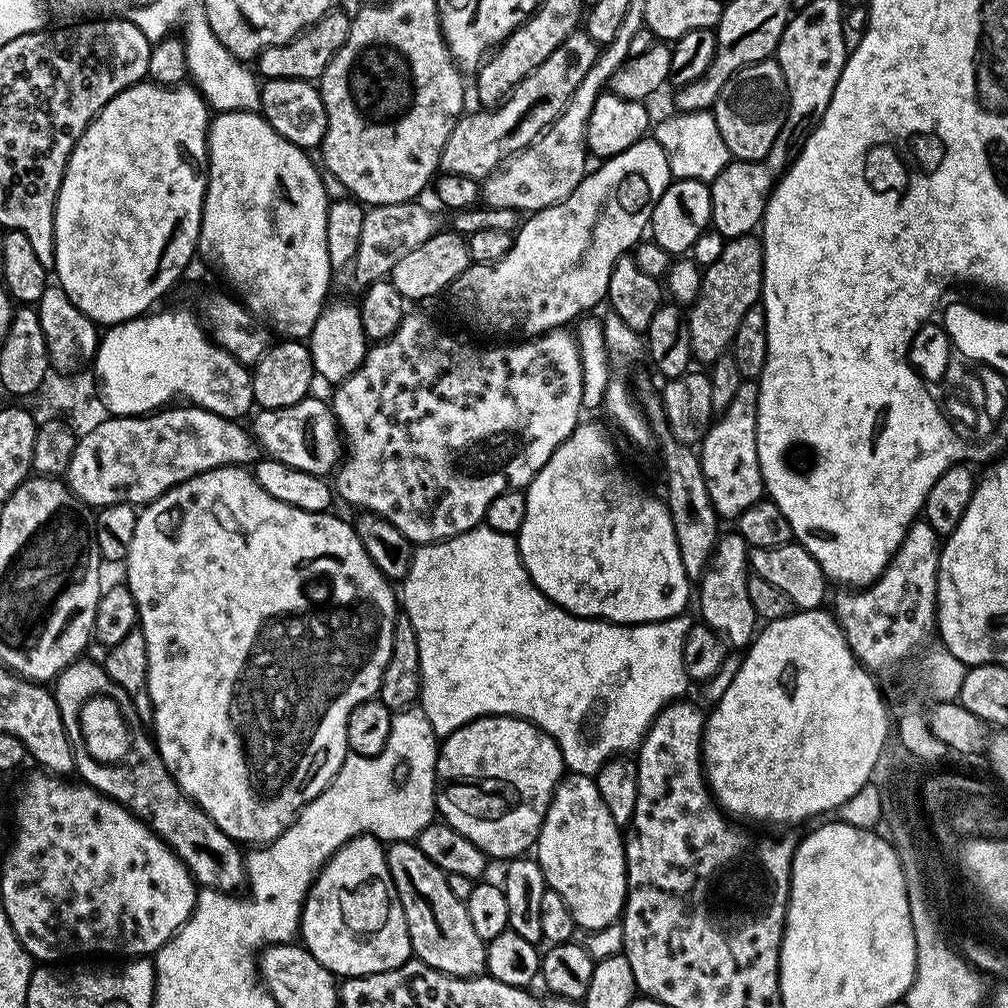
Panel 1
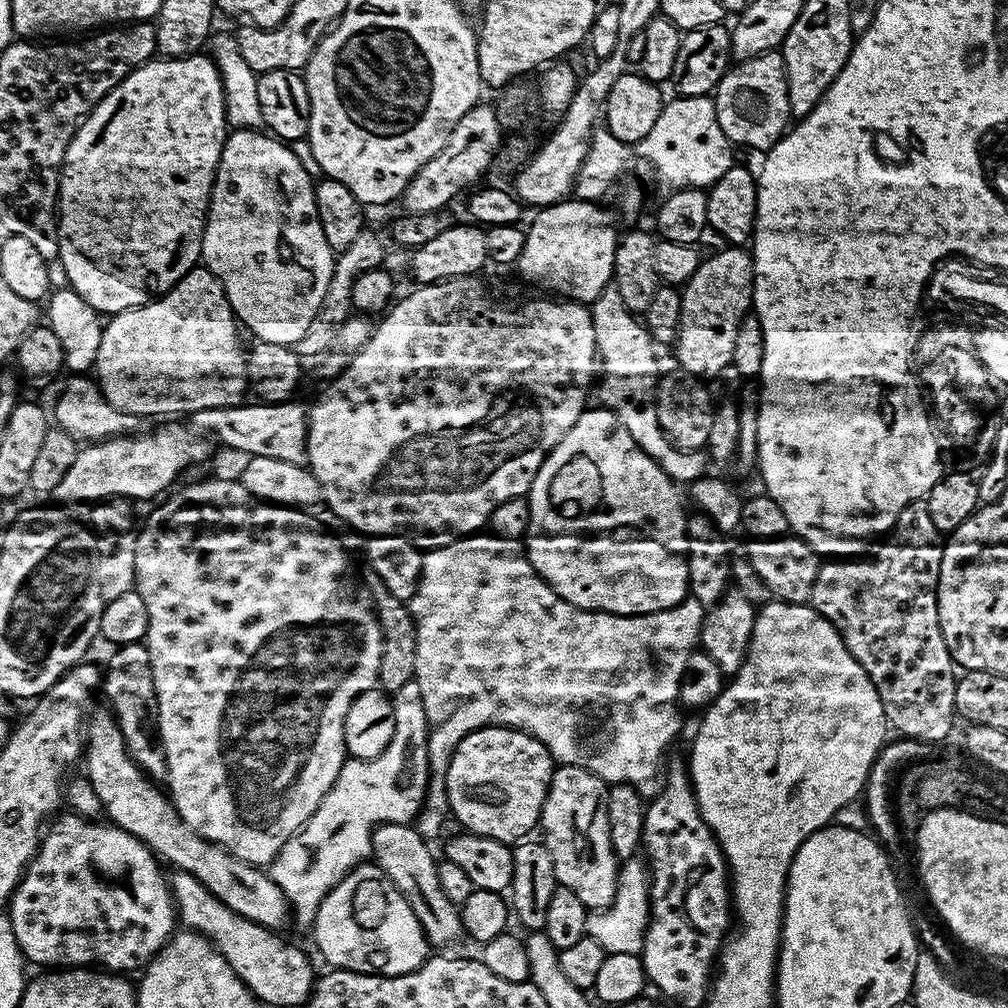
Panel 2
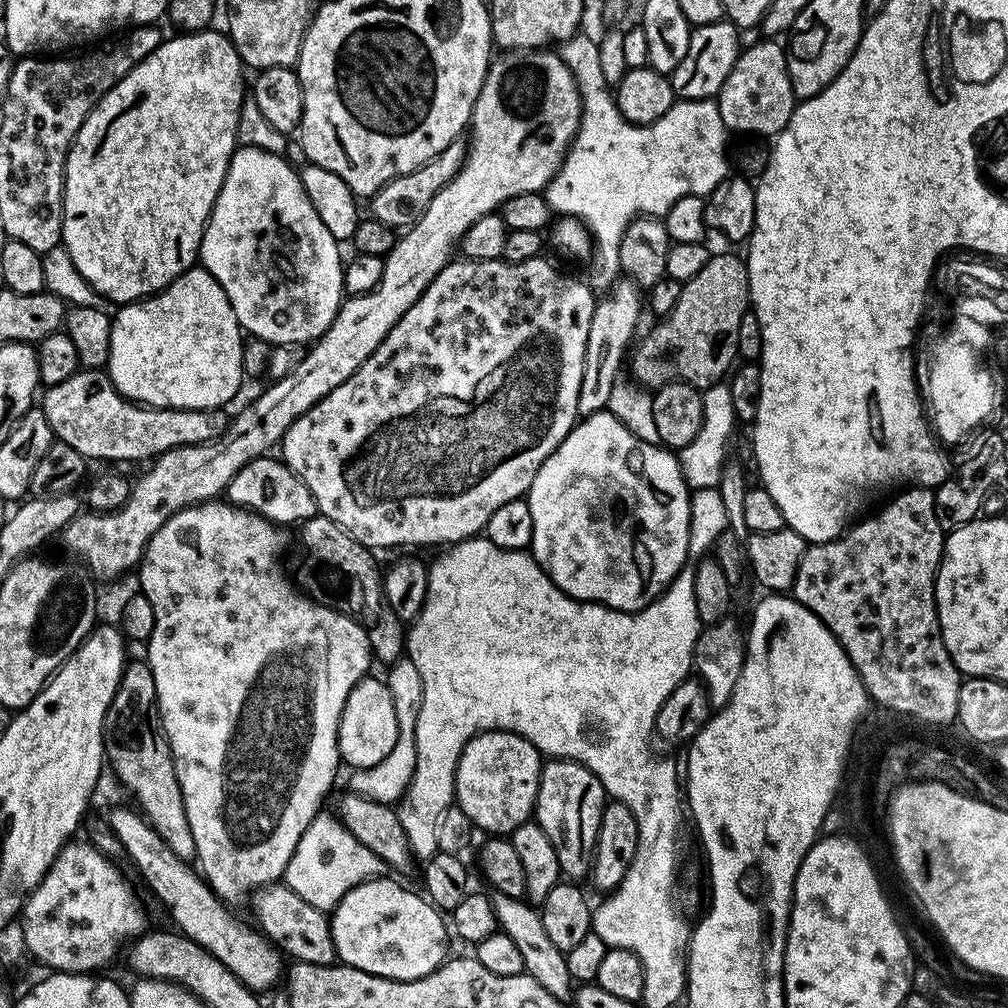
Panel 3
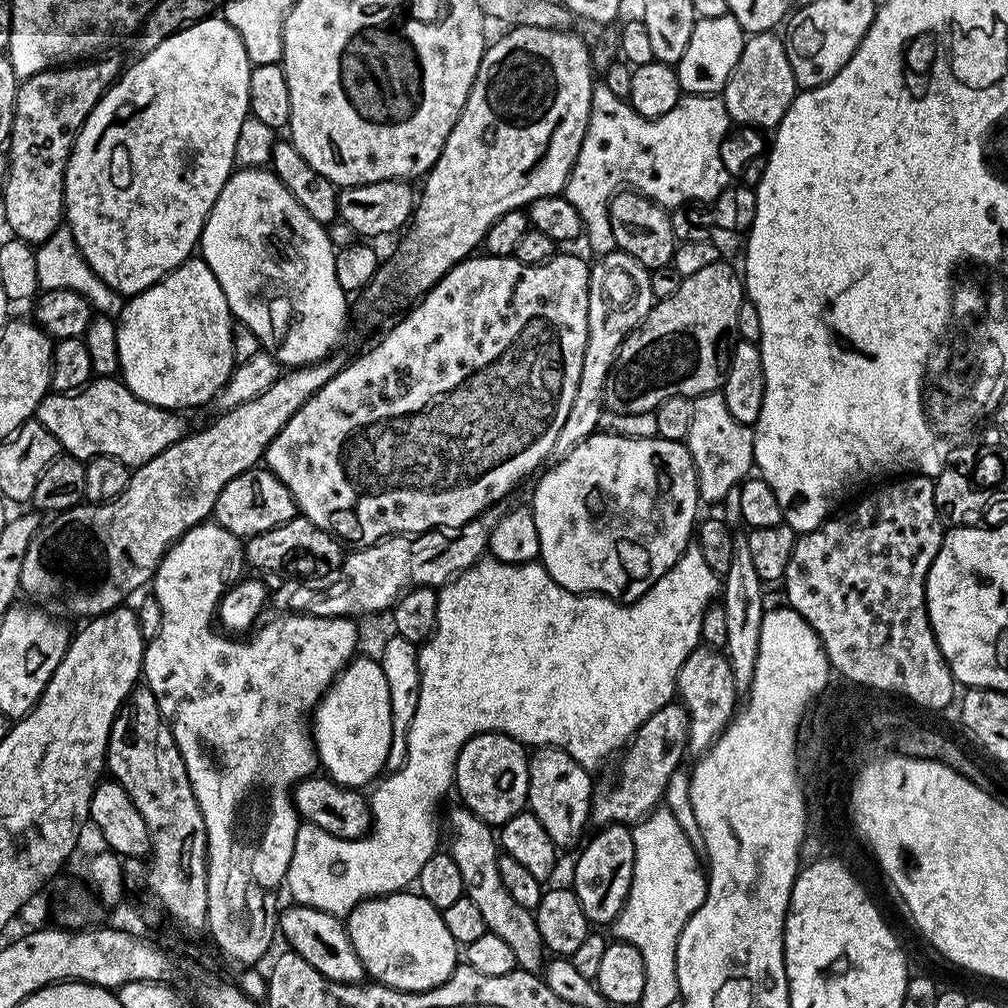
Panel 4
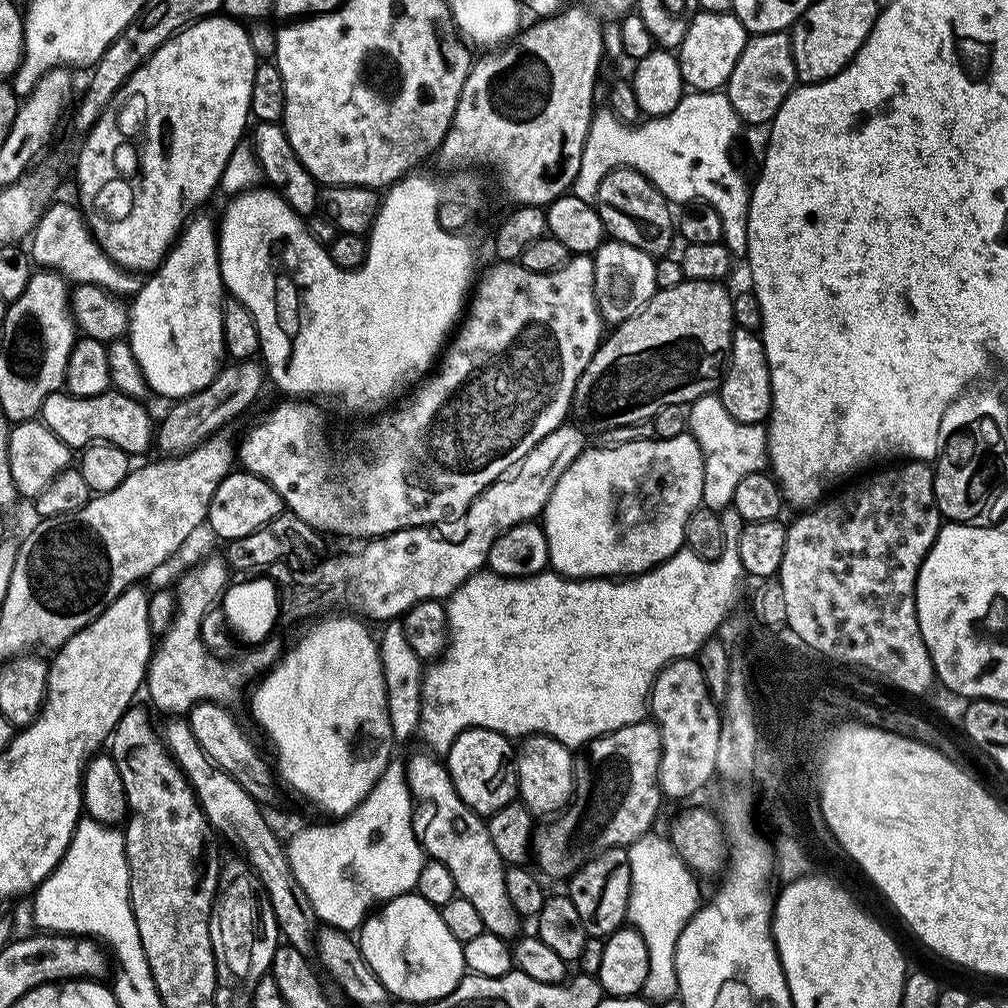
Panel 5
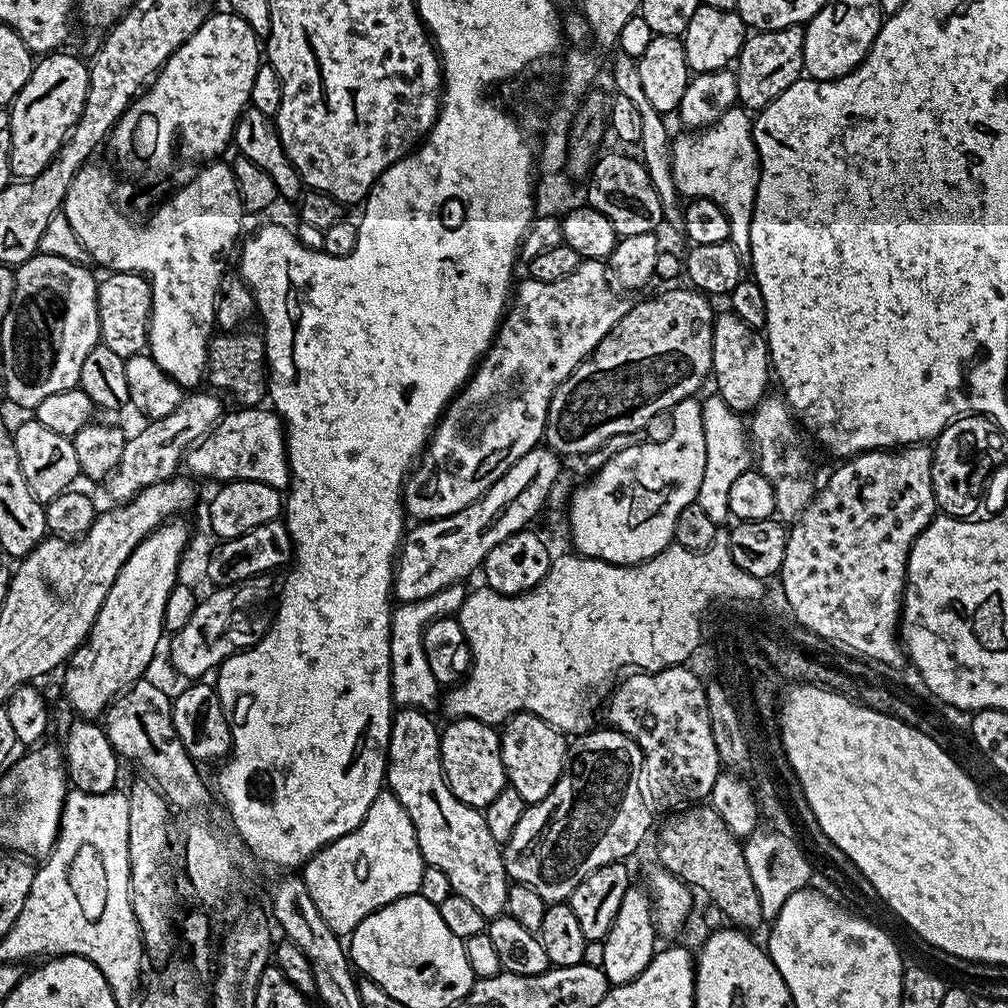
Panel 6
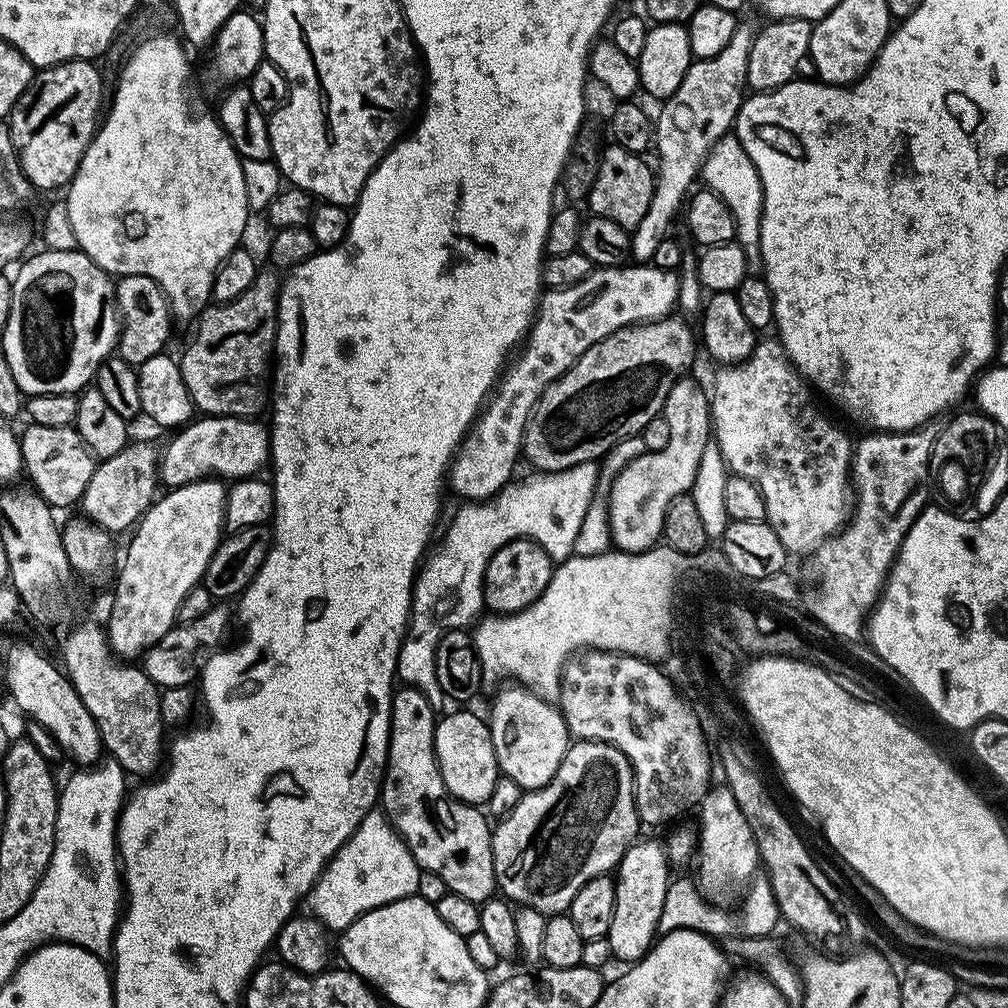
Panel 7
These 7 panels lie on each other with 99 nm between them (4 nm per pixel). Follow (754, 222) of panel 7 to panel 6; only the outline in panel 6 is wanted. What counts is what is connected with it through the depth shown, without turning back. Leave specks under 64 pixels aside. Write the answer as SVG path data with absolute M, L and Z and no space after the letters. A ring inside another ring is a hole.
M743 107L725 110L707 128L693 131L671 141L672 174L679 195L684 198L710 198L726 214L730 222L729 241L738 250L738 262L751 265L750 222L754 198L760 181L760 155L752 137L753 117Z

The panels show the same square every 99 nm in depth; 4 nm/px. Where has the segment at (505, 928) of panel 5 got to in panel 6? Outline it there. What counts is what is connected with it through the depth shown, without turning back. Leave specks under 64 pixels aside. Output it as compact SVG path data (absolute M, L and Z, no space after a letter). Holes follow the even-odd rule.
M400 708L393 715L388 739L387 791L394 793L400 805L406 810L406 814L410 814L410 822L414 822L418 846L425 865L442 870L446 878L450 878L453 893L468 899L485 918L505 915L510 881L504 865L504 853L501 845L497 844L496 839L490 834L483 811L471 808L450 790L440 757L441 729L436 728L432 719L429 713L417 708Z

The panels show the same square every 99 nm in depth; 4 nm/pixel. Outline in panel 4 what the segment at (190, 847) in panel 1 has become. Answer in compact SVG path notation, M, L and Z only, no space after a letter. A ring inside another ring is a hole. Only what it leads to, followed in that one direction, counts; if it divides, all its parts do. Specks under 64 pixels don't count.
M293 903L279 913L278 932L289 949L297 952L318 974L330 978L339 984L358 984L365 979L366 973L354 946L348 937L345 921L334 914L326 914L322 910L314 910L305 904Z

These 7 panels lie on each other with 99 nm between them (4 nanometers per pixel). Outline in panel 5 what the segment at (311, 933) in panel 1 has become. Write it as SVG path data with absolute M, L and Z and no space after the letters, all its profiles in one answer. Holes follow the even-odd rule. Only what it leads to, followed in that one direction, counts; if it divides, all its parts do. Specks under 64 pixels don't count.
M415 891L408 892L405 896L396 896L375 909L365 919L358 929L358 943L364 961L370 970L386 986L389 997L400 1000L409 1000L412 1004L427 1006L431 1000L446 998L458 986L458 982L465 976L464 945L450 934L446 922L442 922L440 909L436 908L426 898L416 895Z

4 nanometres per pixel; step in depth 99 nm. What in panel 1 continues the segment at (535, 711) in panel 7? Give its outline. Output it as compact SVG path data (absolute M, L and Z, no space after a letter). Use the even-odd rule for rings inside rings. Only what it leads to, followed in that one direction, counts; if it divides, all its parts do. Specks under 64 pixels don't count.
M568 772L560 777L550 806L544 815L540 837L534 845L534 859L540 863L545 885L562 894L566 906L570 906L570 914L574 914L577 929L586 932L602 930L621 919L624 899L628 897L624 836L621 825L616 824L614 818L610 818L610 810L606 810L606 802L602 802L602 794L598 794L598 786L593 777L583 776L577 772Z

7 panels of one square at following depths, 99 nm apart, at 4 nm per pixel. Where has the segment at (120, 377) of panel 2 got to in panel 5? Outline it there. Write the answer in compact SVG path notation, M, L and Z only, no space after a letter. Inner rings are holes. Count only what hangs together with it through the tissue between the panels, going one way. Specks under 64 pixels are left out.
M204 214L193 215L184 225L177 241L161 262L159 268L144 281L143 291L131 297L128 310L127 342L134 352L134 362L146 378L149 393L157 392L168 402L185 400L190 394L198 394L214 378L226 360L222 338L222 306L226 299L224 279L220 273L220 255L216 245L218 224Z

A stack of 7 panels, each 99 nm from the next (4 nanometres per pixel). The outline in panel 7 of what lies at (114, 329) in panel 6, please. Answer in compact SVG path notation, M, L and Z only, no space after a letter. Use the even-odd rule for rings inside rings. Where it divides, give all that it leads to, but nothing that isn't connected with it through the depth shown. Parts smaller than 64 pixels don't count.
M142 274L121 276L115 281L116 311L120 314L120 338L118 354L126 363L139 366L146 358L154 358L165 351L168 339L172 336L174 317L172 307L163 290L154 282L154 278L146 278Z

